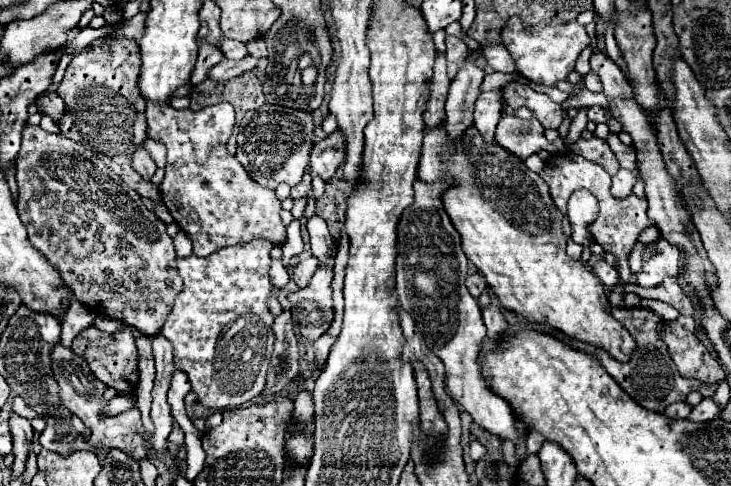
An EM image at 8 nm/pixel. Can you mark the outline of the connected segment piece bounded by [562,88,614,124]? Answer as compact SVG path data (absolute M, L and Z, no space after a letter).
M583 88L578 96L571 96L564 104L562 104L562 108L564 110L568 110L568 108L580 108L586 107L590 108L590 106L594 106L594 104L598 104L598 106L602 106L604 110L606 110L606 118L608 118L608 124L614 120L614 116L612 116L612 112L610 112L610 108L608 108L608 96L604 94L604 92L600 93L592 93L588 89Z

